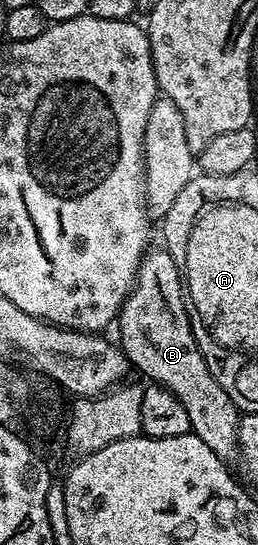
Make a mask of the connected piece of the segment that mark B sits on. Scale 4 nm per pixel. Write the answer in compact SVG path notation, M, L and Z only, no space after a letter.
M164 249L154 250L147 250L142 256L134 288L118 314L116 328L121 349L135 372L147 375L151 384L169 389L180 405L184 405L193 435L200 437L200 441L204 441L204 445L223 461L237 460L239 409L232 397L224 393L218 384L218 376L208 369L196 345L186 312L182 278L172 257Z

